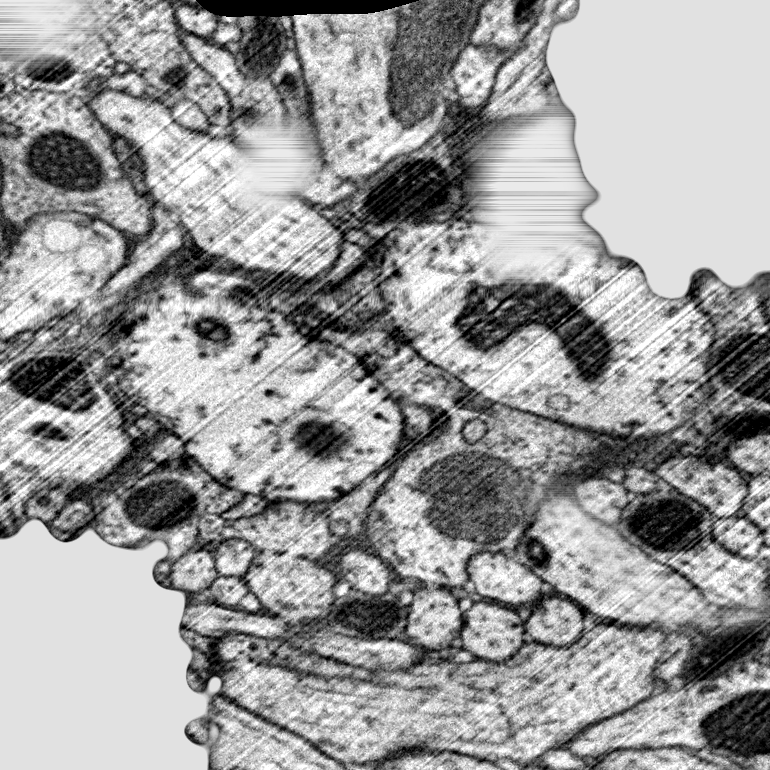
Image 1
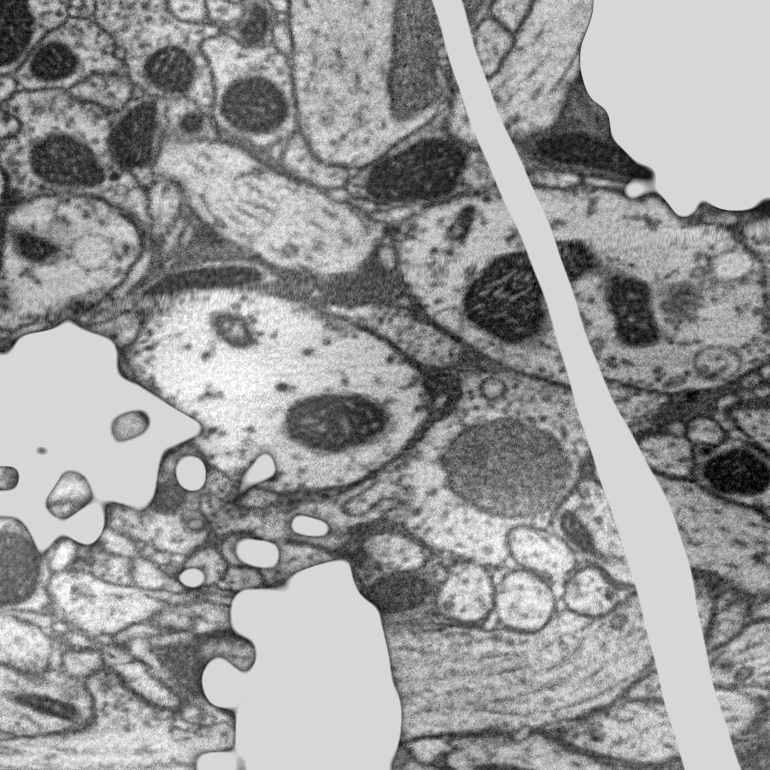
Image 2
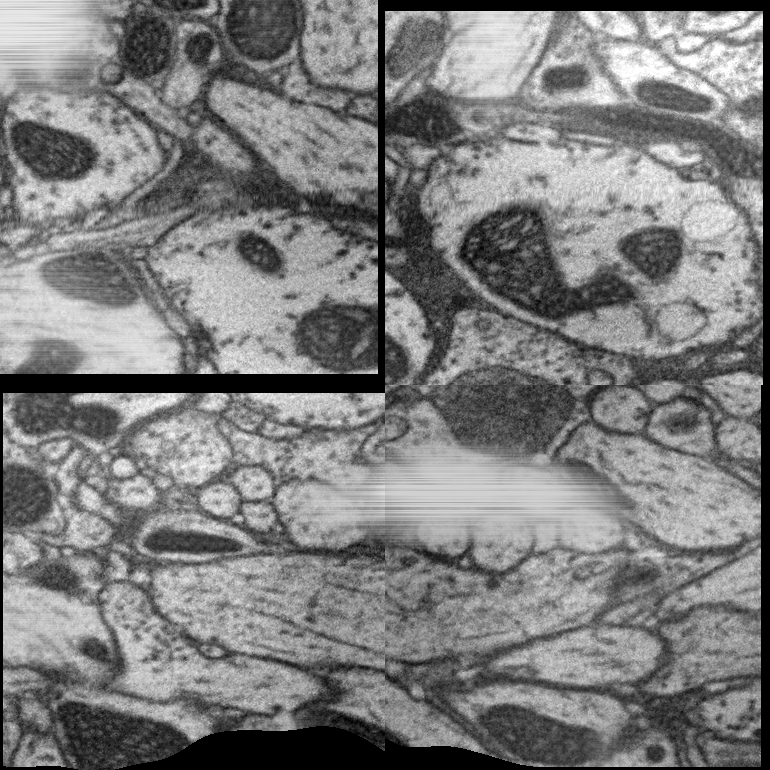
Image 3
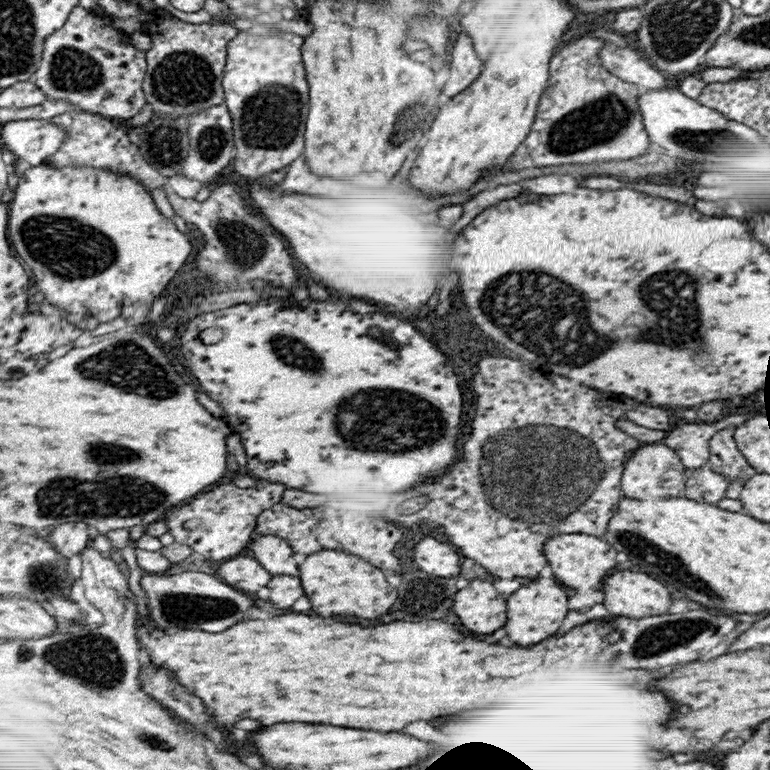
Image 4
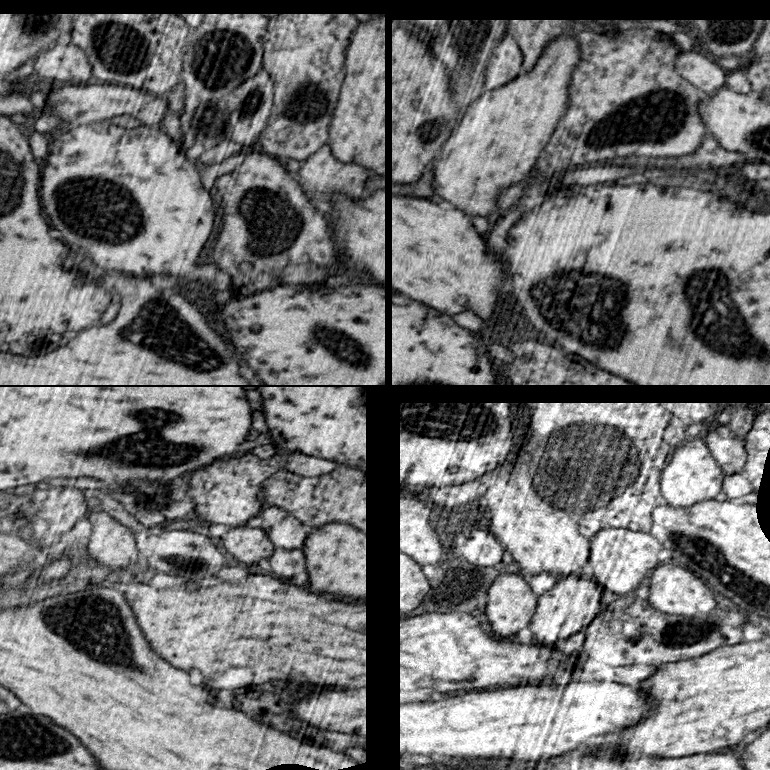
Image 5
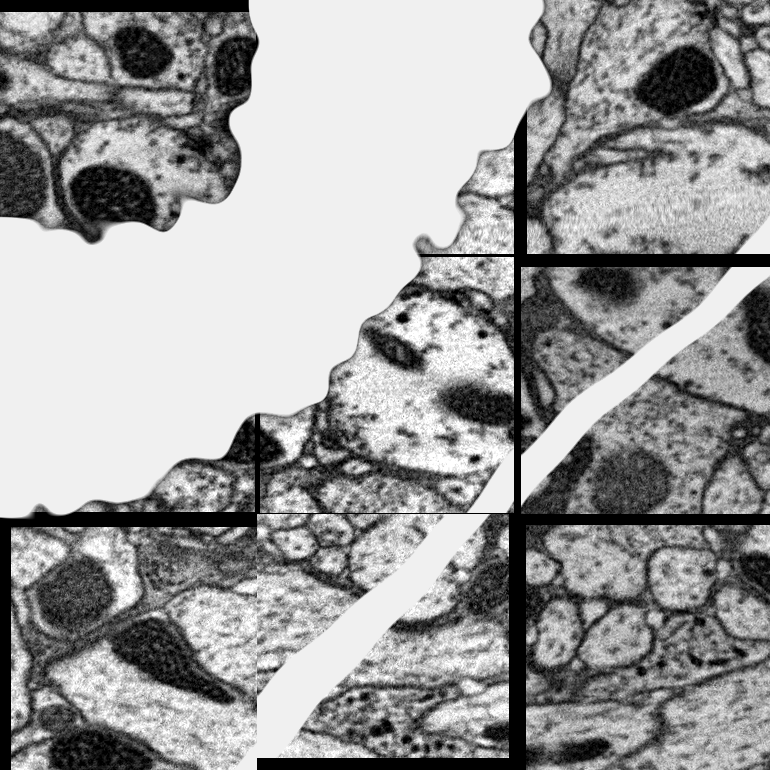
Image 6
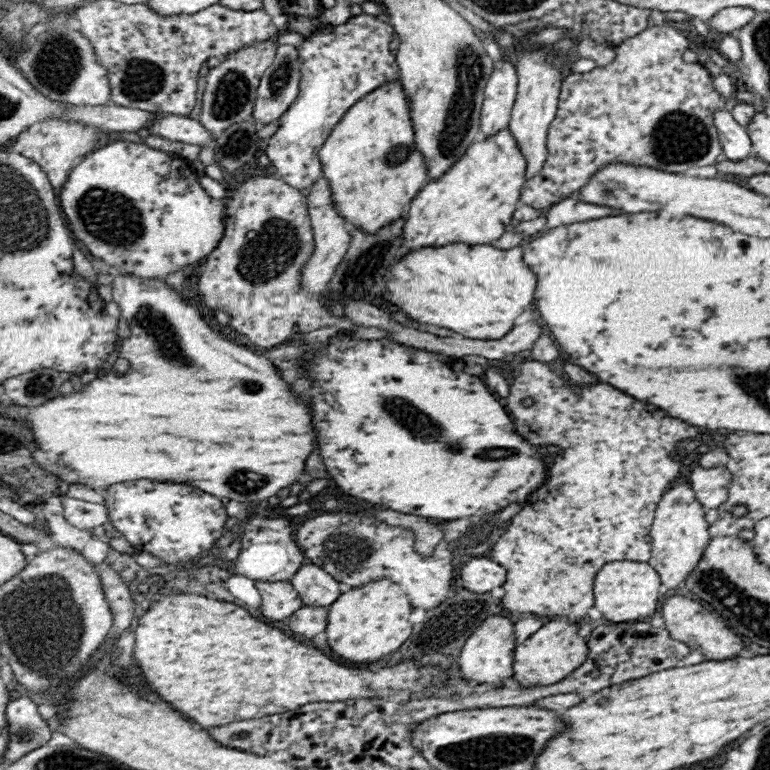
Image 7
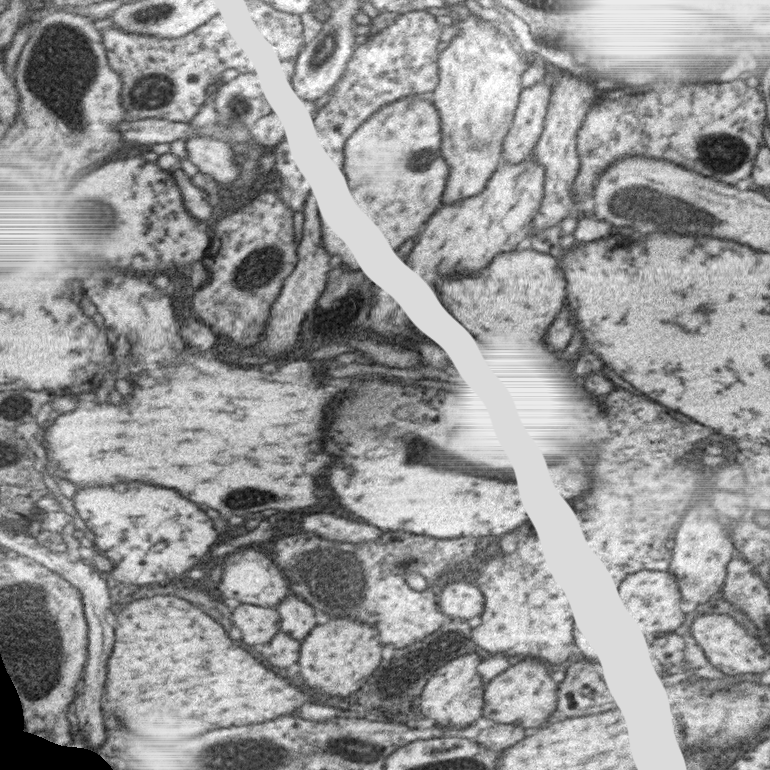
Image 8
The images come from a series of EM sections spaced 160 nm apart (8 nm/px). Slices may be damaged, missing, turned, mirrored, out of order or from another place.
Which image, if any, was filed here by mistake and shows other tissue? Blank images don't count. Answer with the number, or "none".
none

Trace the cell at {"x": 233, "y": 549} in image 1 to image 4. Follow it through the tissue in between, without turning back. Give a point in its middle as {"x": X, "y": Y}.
{"x": 274, "y": 555}

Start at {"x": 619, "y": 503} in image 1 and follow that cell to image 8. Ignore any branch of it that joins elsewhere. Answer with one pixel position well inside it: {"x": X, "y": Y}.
{"x": 700, "y": 549}

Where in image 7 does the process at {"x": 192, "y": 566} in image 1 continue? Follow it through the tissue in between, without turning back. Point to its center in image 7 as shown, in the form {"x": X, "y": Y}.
{"x": 279, "y": 601}

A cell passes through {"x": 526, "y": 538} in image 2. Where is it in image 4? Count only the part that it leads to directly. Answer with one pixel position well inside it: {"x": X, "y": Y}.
{"x": 578, "y": 561}

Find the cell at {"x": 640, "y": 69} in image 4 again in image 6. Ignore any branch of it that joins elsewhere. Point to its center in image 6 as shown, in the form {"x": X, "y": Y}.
{"x": 726, "y": 50}

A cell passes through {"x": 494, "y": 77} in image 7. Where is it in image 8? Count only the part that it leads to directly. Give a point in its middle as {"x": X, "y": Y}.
{"x": 528, "y": 122}

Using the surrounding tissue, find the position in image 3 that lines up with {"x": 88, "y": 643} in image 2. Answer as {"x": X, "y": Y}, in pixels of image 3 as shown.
{"x": 95, "y": 569}

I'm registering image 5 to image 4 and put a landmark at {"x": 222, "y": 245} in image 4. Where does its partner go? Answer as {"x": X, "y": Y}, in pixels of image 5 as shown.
{"x": 252, "y": 219}

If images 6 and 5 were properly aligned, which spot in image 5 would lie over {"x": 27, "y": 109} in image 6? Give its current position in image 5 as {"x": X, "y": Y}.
{"x": 15, "y": 108}

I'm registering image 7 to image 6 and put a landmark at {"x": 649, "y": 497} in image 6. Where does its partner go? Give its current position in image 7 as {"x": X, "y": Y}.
{"x": 599, "y": 505}

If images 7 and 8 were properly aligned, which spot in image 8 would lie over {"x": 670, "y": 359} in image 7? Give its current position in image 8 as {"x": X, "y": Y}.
{"x": 694, "y": 369}

